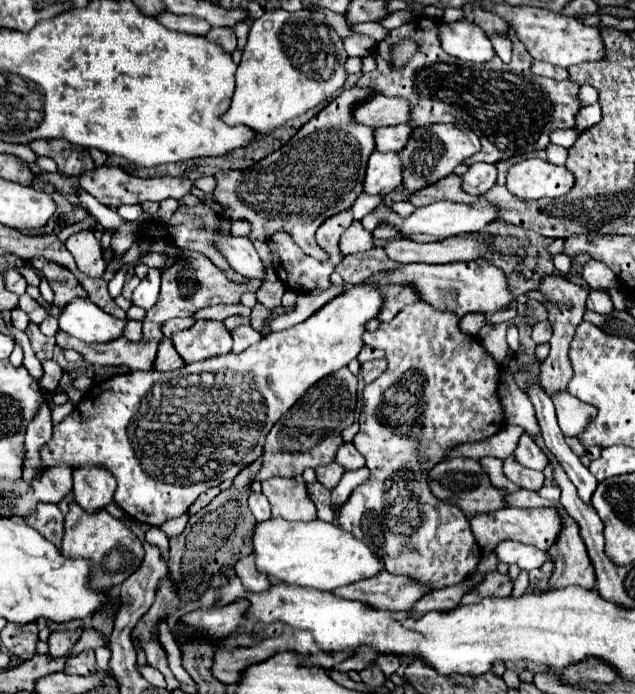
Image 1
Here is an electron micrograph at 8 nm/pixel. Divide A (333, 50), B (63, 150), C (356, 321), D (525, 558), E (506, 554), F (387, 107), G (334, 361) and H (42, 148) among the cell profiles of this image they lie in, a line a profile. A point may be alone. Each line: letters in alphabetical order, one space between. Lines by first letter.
A
B H
C G
D E
F

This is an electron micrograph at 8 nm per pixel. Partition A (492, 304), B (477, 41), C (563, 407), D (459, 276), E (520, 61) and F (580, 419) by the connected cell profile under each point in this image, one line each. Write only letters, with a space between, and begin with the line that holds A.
A D
B
C F
E

